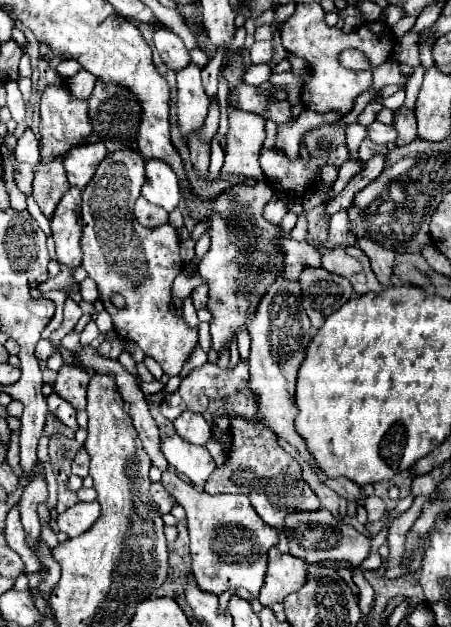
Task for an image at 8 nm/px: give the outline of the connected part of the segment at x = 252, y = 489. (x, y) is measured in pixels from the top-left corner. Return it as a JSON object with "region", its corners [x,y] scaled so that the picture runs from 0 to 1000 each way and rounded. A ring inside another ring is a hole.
{"region":[[[528,665],[510,671],[510,694],[514,716],[501,729],[501,738],[461,761],[452,774],[457,786],[550,789],[568,818],[612,844],[625,844],[625,831],[634,828],[634,821],[656,815],[696,815],[710,809],[705,793],[670,764],[665,742],[616,710],[616,697],[608,697],[608,691],[590,678]]]}

